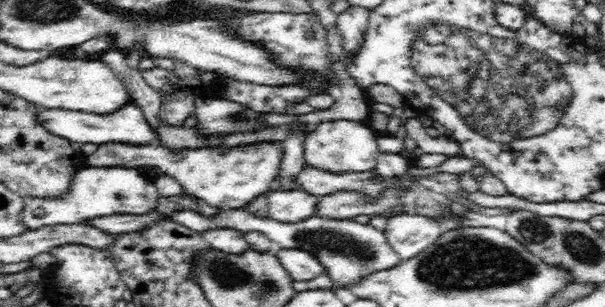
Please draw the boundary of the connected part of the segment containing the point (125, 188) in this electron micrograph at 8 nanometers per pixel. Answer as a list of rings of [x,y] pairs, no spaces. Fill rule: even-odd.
[[[87,167],[77,171],[71,178],[66,193],[56,197],[29,197],[24,199],[24,210],[20,212],[20,225],[22,232],[29,230],[41,230],[45,226],[59,226],[59,224],[81,224],[91,222],[95,218],[105,218],[105,216],[121,215],[144,215],[157,209],[159,193],[155,185],[145,173],[139,168],[125,167]]]

